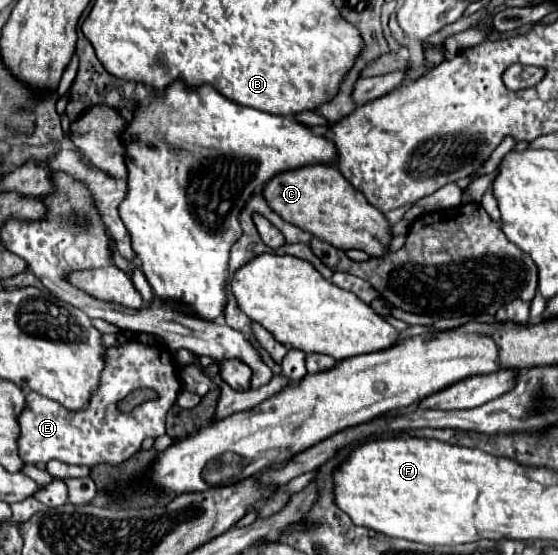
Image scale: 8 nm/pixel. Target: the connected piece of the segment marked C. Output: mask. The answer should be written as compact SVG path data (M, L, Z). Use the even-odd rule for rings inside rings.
M309 164L279 172L265 184L263 196L269 208L285 222L333 244L335 248L359 248L369 256L383 256L387 252L387 244L391 240L389 222L377 208L371 208L367 198L357 192L333 164Z

